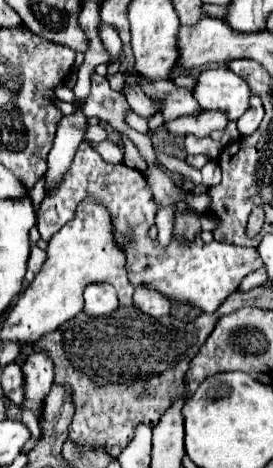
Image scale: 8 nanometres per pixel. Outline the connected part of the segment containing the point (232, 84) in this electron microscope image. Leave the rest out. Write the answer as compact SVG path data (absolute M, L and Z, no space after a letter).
M226 66L204 70L194 88L194 96L204 110L226 110L230 120L238 120L246 112L250 94L250 86Z

